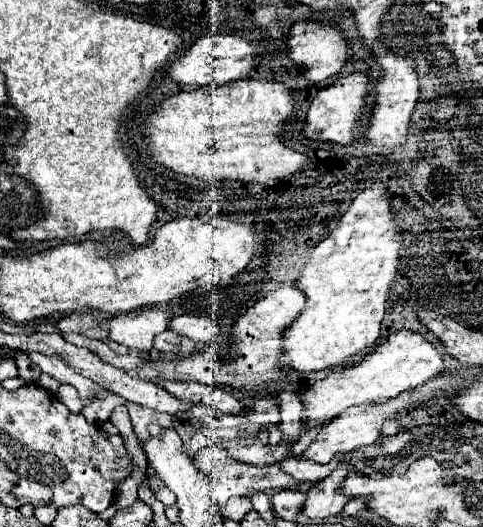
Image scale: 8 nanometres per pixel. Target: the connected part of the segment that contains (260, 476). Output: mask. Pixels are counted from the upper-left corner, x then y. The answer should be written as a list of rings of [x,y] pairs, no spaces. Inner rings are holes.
[[[203,448],[199,450],[193,458],[193,464],[197,470],[203,472],[203,476],[209,480],[211,484],[211,492],[213,492],[213,500],[221,506],[225,504],[231,496],[249,496],[255,494],[259,490],[271,490],[271,488],[291,488],[291,490],[299,490],[299,492],[307,492],[309,488],[313,488],[313,482],[299,482],[293,476],[289,476],[279,462],[275,464],[265,464],[265,466],[251,466],[247,462],[239,462],[229,458],[227,450],[223,448]]]

